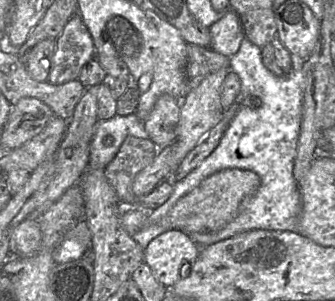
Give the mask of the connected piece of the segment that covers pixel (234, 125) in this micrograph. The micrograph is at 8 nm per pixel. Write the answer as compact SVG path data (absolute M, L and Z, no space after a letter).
M244 38L238 51L230 57L227 68L236 74L240 81L240 92L236 101L239 105L237 114L214 151L185 178L175 182L170 198L150 213L151 224L132 235L140 246L148 246L158 235L173 230L161 225L161 220L173 206L205 179L226 169L254 172L260 179L260 186L257 192L243 203L239 213L221 229L189 234L196 245L205 248L255 229L298 232L302 207L293 168L302 117L302 64L305 60L297 56L291 58L292 70L282 77L277 77L263 65L261 48Z

